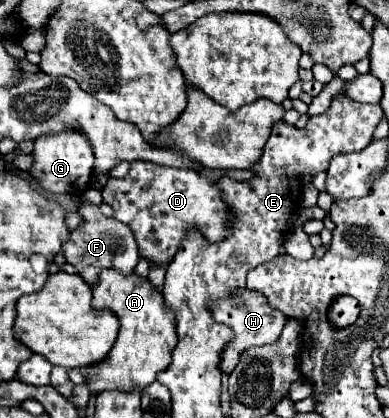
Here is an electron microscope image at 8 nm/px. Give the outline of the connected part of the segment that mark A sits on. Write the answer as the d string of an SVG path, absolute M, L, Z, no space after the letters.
M107 269L99 277L99 285L93 287L93 305L95 309L107 309L117 315L119 335L103 361L83 369L91 395L103 391L143 391L155 381L157 373L169 367L171 351L177 345L175 323L171 321L171 309L163 305L163 295L151 287L149 279L141 279L135 273L123 277L115 269Z

